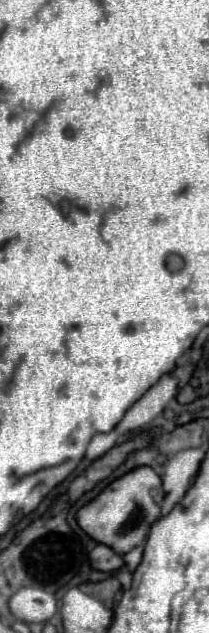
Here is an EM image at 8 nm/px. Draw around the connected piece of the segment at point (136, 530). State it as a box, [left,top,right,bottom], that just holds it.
[75,466,163,554]

